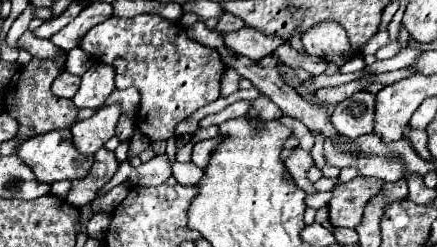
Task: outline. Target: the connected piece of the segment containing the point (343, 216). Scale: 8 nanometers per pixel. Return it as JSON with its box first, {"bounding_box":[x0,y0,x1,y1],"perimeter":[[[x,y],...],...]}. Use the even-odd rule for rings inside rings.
{"bounding_box":[329,178,381,229],"perimeter":[[[353,178],[347,184],[337,184],[333,188],[333,198],[329,202],[329,222],[337,228],[345,224],[355,229],[361,222],[365,204],[381,190],[381,180],[377,178]]]}

